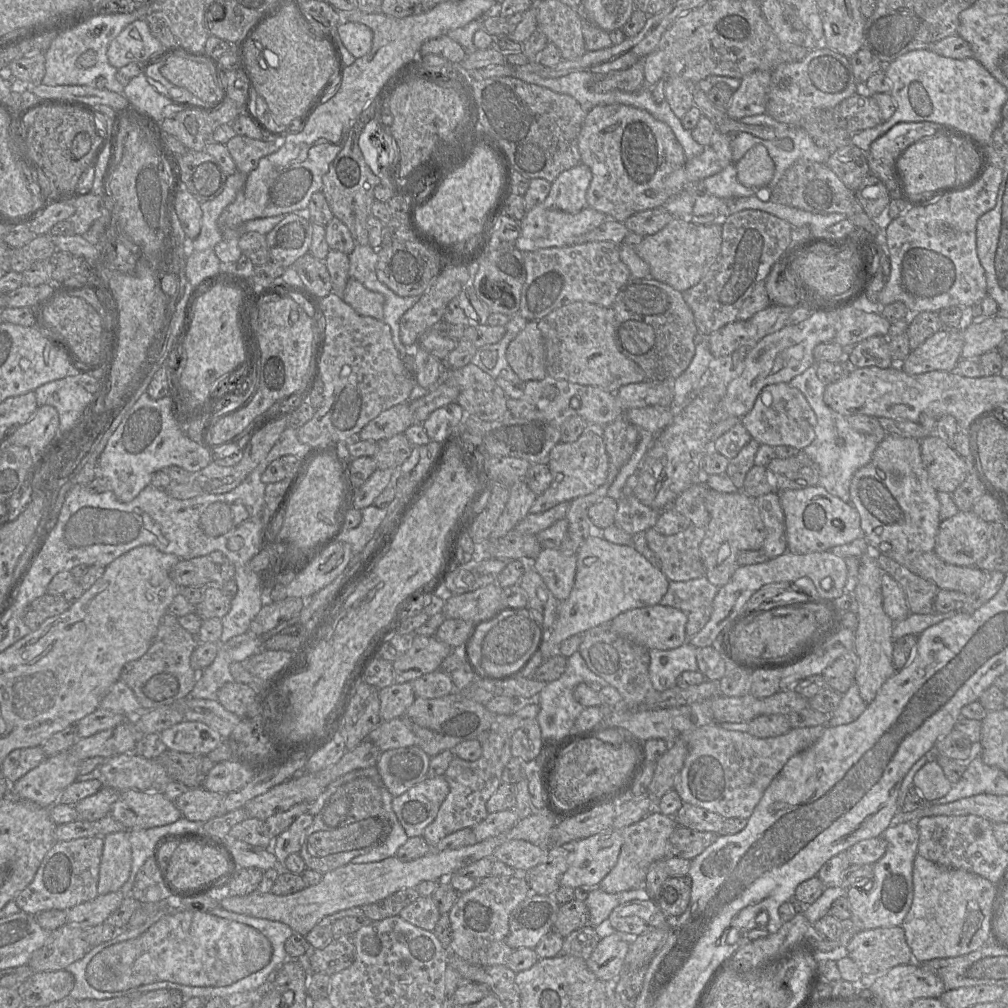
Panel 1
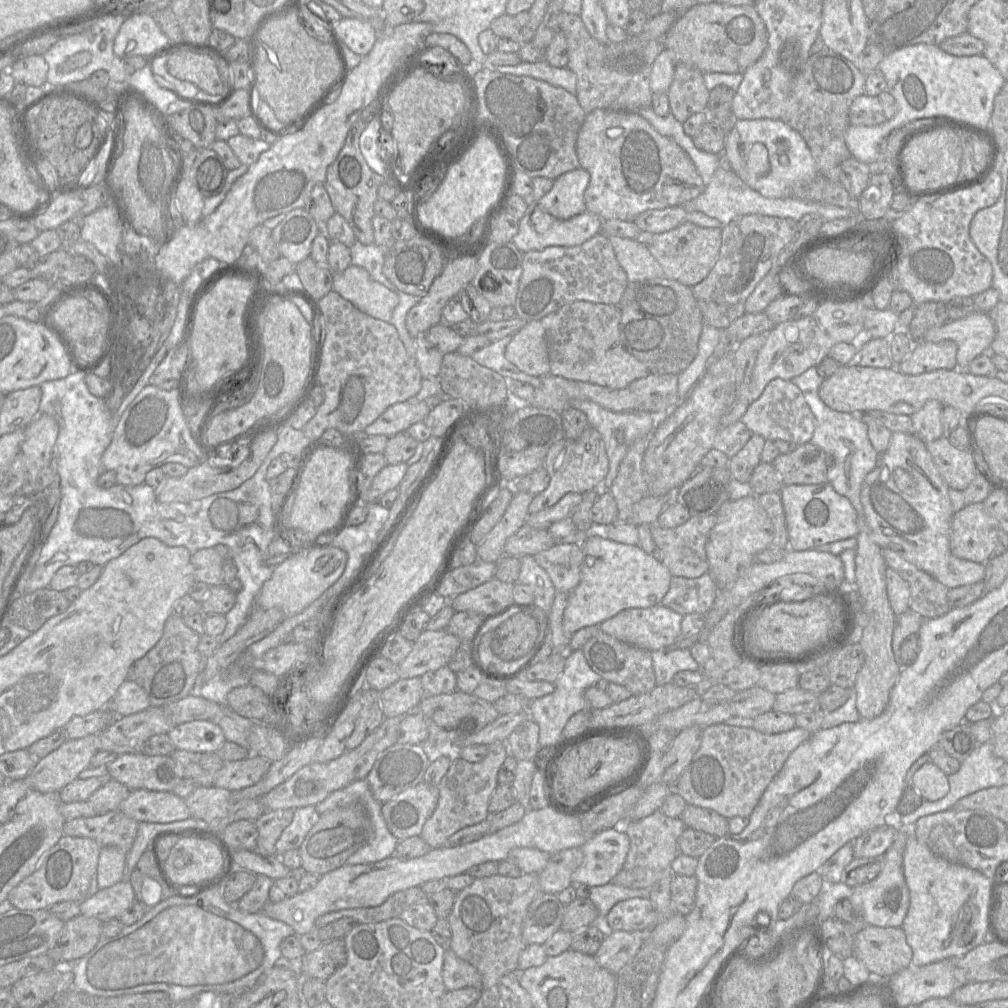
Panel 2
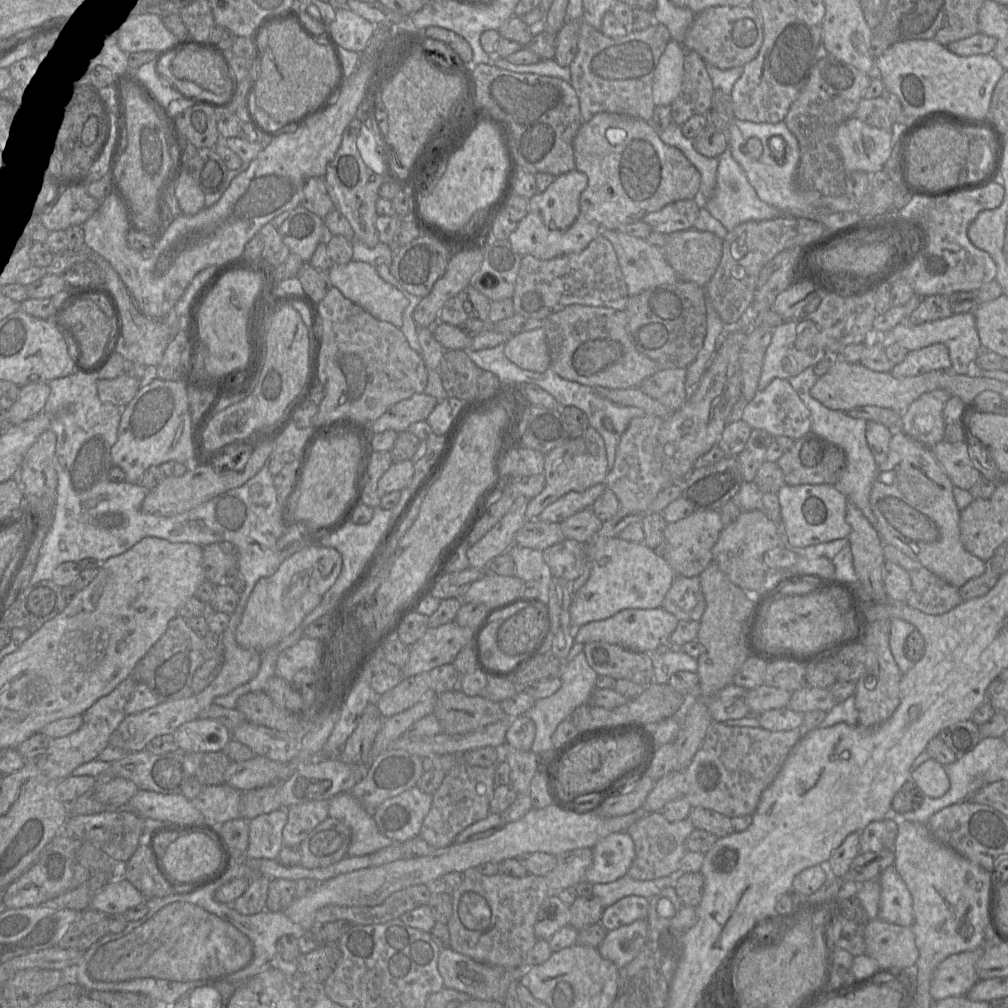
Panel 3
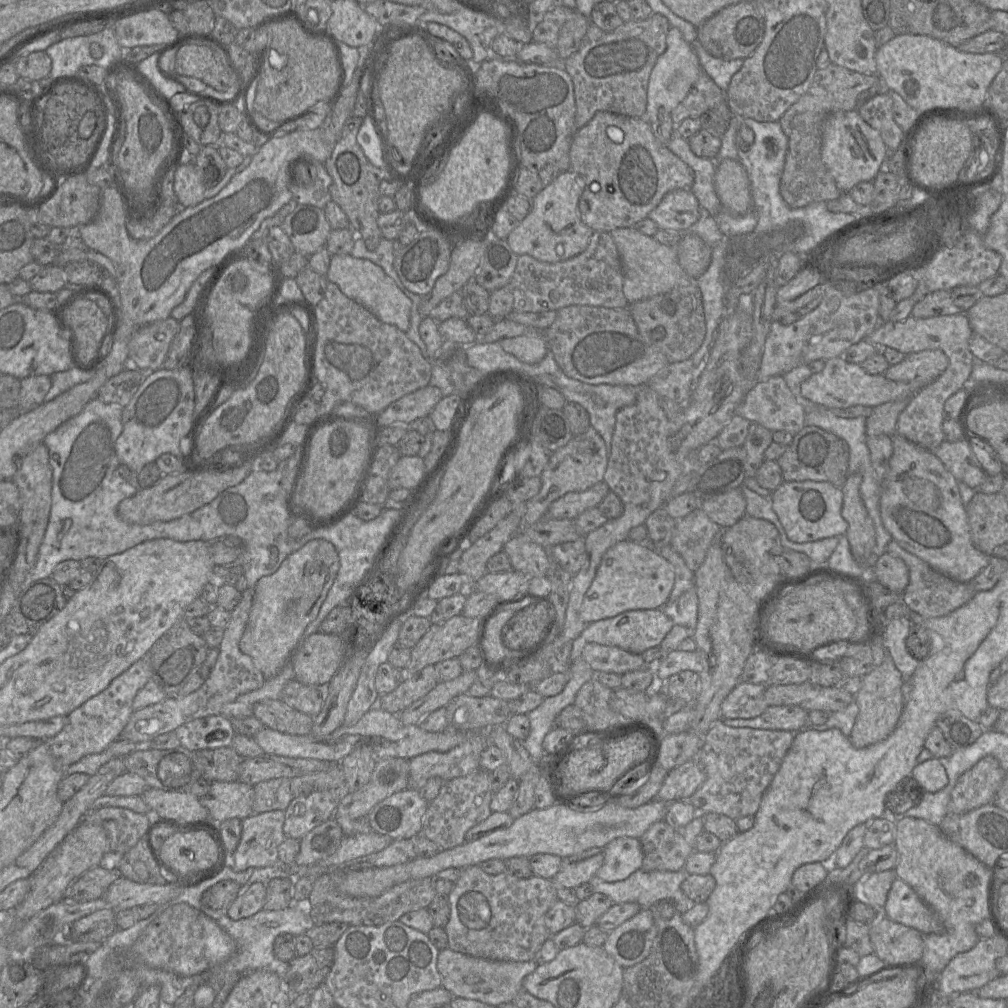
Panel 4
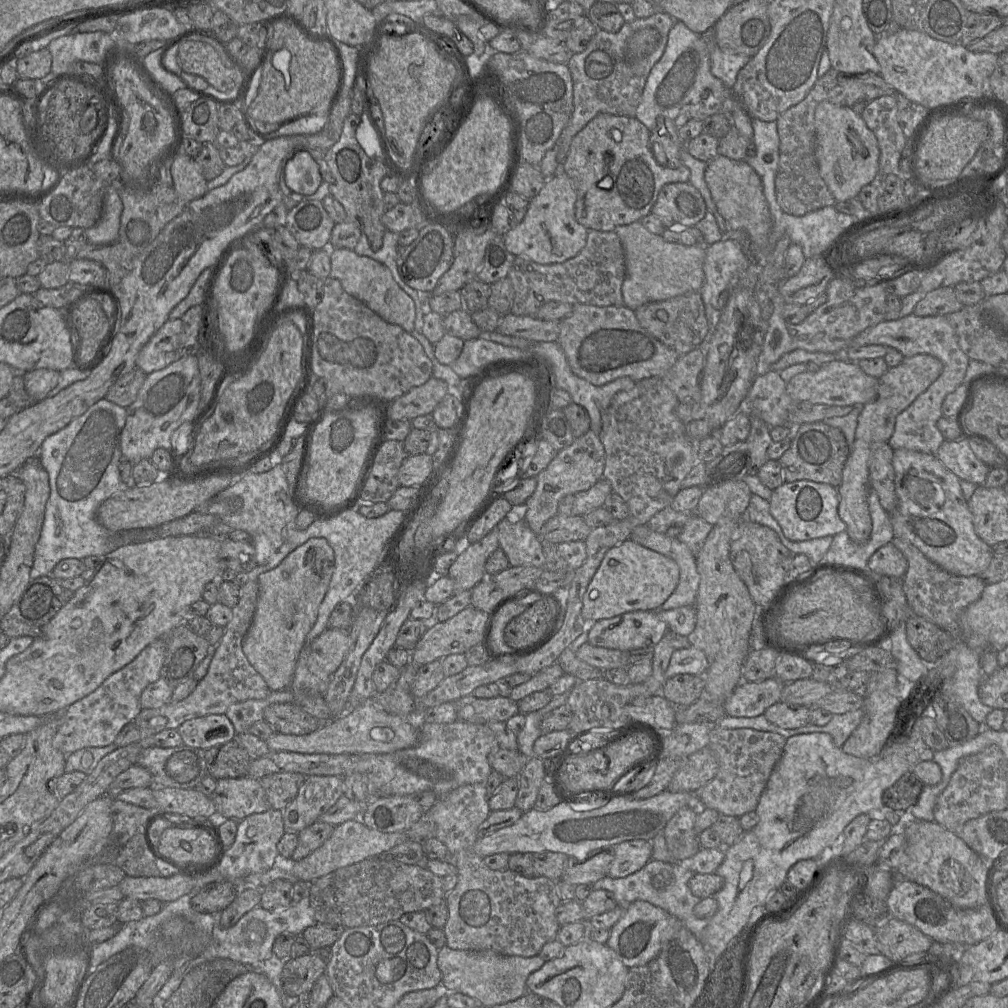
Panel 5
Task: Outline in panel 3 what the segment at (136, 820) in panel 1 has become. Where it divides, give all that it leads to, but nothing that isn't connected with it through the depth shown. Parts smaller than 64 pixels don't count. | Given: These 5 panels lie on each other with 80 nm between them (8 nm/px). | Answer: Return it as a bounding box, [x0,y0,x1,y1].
[128,790,205,823]

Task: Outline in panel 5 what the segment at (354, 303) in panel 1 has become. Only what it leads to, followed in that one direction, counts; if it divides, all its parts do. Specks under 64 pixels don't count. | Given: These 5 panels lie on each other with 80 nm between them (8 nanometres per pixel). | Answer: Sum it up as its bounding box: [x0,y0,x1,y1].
[329,248,416,333]

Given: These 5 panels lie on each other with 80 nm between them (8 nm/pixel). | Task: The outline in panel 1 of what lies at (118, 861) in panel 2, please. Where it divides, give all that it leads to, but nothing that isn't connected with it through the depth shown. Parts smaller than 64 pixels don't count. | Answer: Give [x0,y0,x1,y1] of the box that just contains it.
[98,831,131,895]

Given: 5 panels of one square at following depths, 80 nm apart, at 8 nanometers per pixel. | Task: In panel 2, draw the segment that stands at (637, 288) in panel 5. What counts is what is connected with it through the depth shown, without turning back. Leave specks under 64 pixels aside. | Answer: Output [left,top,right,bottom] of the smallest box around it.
[608,236,664,283]

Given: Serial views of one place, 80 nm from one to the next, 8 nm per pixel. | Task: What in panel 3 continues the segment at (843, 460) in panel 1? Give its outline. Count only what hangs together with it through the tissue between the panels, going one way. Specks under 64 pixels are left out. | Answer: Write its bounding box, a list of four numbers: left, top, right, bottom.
[787,367,877,529]

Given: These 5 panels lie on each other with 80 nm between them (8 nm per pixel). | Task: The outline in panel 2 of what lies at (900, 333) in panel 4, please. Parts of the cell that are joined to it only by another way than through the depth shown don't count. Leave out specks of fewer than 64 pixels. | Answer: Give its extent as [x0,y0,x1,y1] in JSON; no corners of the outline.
[910,310,995,443]

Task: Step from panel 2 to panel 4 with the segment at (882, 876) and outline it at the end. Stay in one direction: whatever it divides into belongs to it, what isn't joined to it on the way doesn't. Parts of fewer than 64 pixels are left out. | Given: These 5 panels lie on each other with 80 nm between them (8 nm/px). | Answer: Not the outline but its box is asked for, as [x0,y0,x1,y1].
[884,878,944,934]

